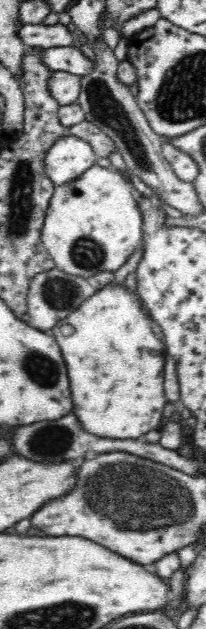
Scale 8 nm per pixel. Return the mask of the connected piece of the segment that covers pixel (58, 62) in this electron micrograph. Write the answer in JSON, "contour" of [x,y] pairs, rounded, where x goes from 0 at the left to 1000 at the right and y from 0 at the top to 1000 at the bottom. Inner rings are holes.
{"contour":[[[364,73],[252,75],[204,84],[218,103],[252,113],[330,113],[383,122],[456,114],[466,97],[364,76]]]}

